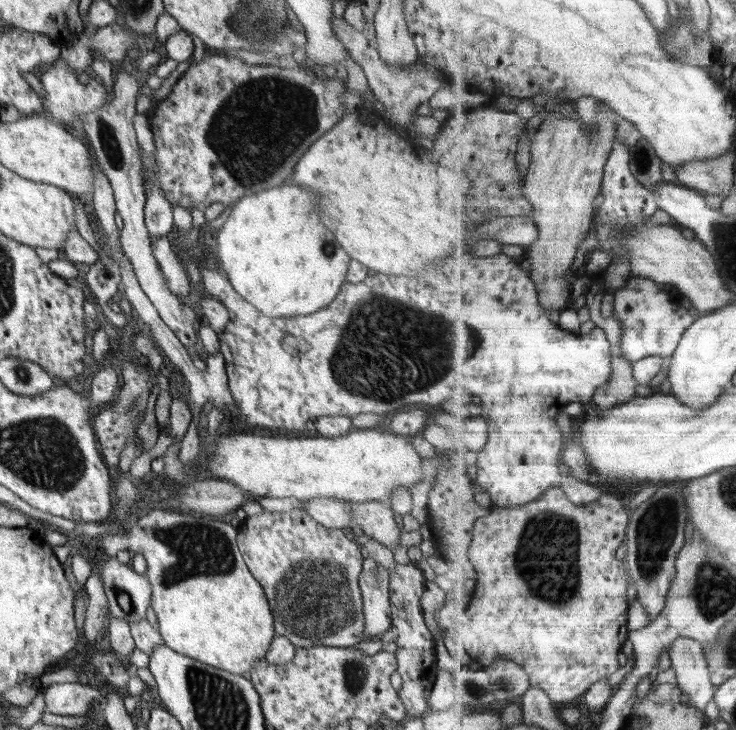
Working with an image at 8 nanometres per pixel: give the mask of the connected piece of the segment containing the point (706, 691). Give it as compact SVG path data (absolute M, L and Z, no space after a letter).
M680 637L671 646L674 668L679 672L679 684L684 690L684 695L690 704L698 705L703 711L708 708L708 704L714 700L718 687L712 676L712 665L707 655L706 645L698 639L692 637Z

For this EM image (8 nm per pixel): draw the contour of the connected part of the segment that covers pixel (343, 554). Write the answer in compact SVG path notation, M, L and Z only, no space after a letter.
M304 509L266 511L261 515L242 516L237 545L249 572L262 585L267 596L276 635L288 638L295 647L333 646L346 648L366 638L365 616L358 584L365 552L355 540L349 540L339 528L328 528Z

